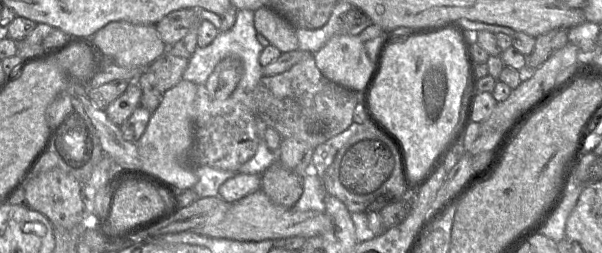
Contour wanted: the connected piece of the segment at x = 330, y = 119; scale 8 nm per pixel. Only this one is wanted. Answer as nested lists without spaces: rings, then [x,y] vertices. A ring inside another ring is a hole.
[[[313,55],[295,64],[286,72],[263,76],[253,92],[253,99],[254,116],[278,131],[282,138],[297,139],[316,147],[345,131],[353,123],[354,109],[357,104],[364,103],[364,92],[363,89],[347,89],[327,79],[317,67]]]

